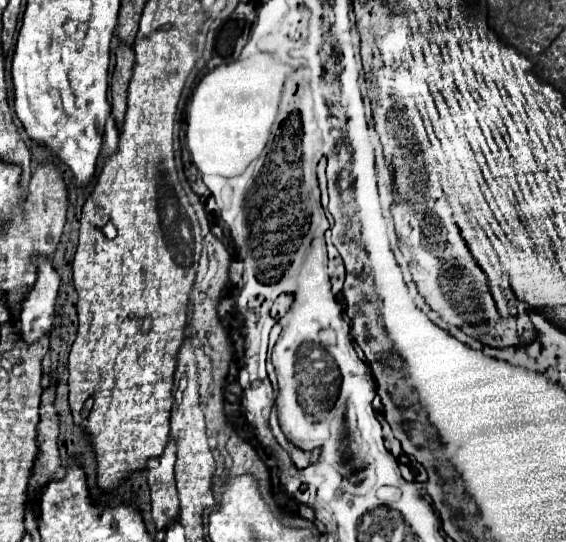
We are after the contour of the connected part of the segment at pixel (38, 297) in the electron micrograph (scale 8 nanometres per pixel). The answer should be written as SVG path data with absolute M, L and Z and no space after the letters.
M38 258L38 280L22 302L20 314L20 334L28 344L38 342L42 336L50 334L54 322L56 296L60 288L60 276L52 268L48 258Z

